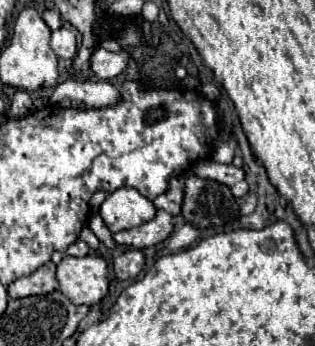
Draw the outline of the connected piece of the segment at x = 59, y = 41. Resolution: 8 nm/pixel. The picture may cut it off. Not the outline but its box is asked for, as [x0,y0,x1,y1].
[50,28,76,58]

